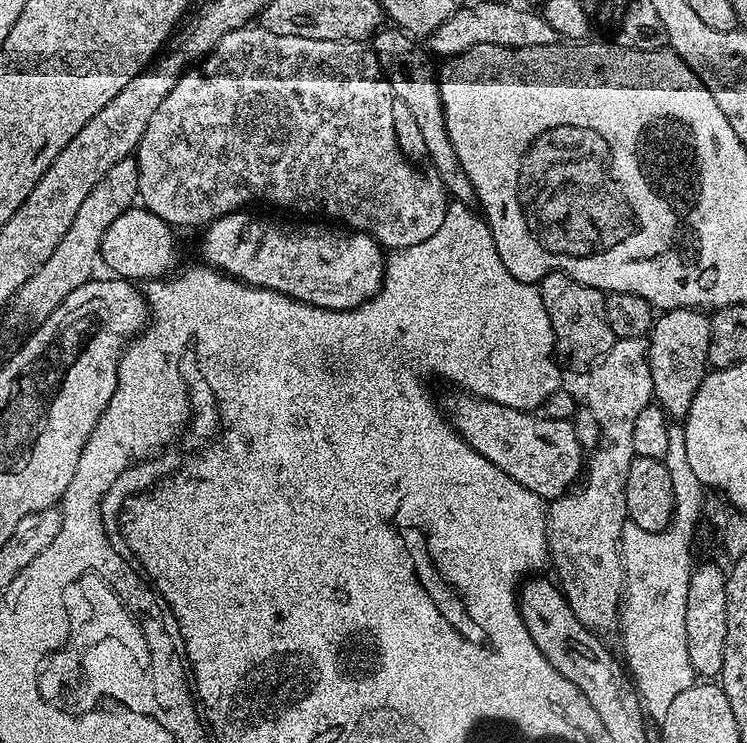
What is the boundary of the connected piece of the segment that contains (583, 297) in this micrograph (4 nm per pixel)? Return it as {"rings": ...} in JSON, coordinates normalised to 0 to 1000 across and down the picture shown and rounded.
{"rings":[[[734,366],[720,380],[720,386],[726,412],[731,412],[731,423],[736,423],[736,439],[742,444],[743,483],[756,497],[760,494],[766,501],[786,502],[814,475],[822,456],[817,433],[811,433],[810,394],[763,374],[756,366]]]}

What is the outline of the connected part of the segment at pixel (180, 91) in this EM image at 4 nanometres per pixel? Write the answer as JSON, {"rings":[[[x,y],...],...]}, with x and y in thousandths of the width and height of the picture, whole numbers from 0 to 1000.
{"rings":[[[352,35],[308,40],[308,46],[303,46],[303,51],[292,57],[285,70],[280,70],[272,81],[248,96],[233,121],[228,121],[228,127],[217,132],[217,143],[206,148],[206,159],[201,159],[201,170],[195,170],[179,206],[185,223],[186,273],[237,308],[266,308],[303,288],[323,284],[336,269],[359,268],[369,280],[387,280],[391,285],[408,285],[412,291],[423,291],[427,285],[434,291],[446,291],[461,300],[456,303],[498,318],[515,336],[560,331],[560,326],[570,326],[570,320],[576,320],[576,315],[584,314],[592,304],[602,265],[589,241],[577,230],[561,231],[557,227],[561,225],[553,223],[533,202],[527,180],[526,133],[525,117],[491,58],[481,54],[422,54],[399,51],[394,46],[361,46],[361,40]]]}

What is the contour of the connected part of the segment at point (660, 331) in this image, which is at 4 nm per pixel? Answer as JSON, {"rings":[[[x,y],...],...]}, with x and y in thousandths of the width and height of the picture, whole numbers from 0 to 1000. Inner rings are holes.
{"rings":[[[896,415],[885,419],[873,432],[867,459],[867,491],[873,510],[877,542],[896,563],[920,561],[929,541],[929,530],[940,520],[949,499],[950,425],[934,415]]]}

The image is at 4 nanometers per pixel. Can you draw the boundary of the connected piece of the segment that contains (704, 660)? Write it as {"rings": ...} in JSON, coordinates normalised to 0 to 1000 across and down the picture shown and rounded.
{"rings":[[[953,756],[937,758],[928,766],[918,799],[920,884],[926,903],[940,913],[959,913],[967,902],[972,864],[972,789],[973,774]]]}

